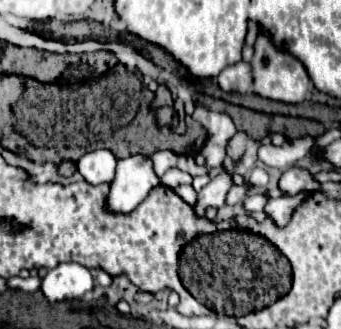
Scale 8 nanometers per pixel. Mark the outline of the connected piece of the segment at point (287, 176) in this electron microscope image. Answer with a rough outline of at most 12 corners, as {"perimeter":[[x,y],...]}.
{"perimeter":[[290,168],[278,180],[284,196],[320,188],[302,168]]}

